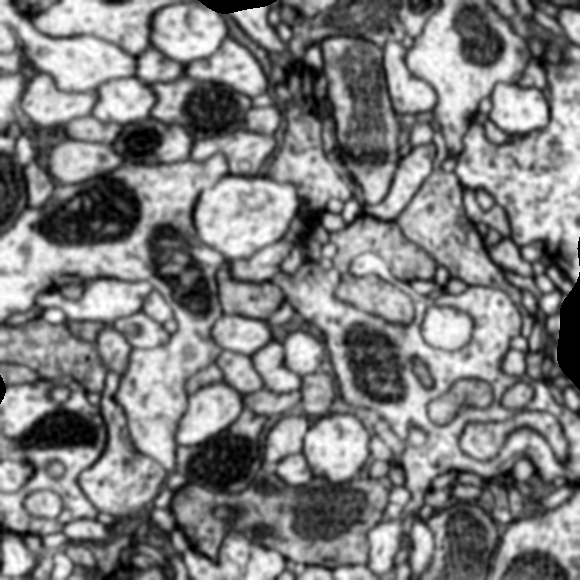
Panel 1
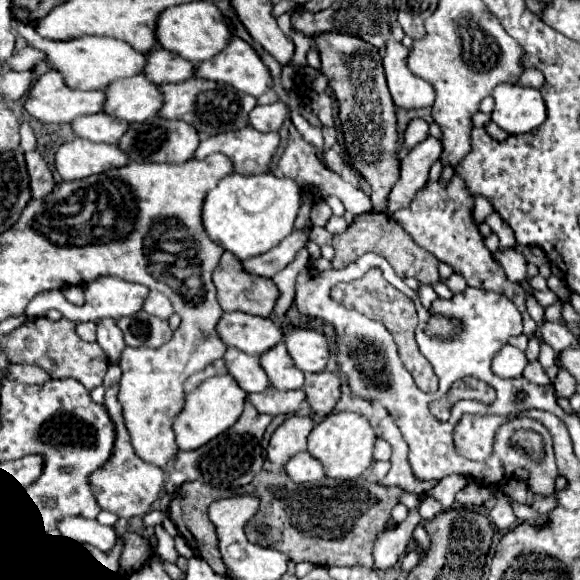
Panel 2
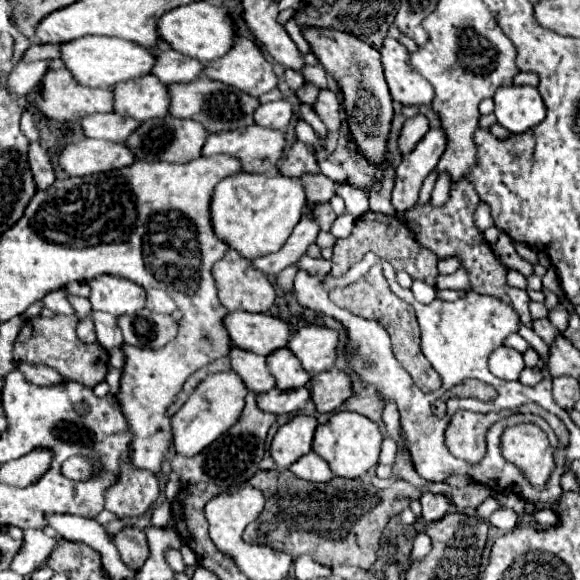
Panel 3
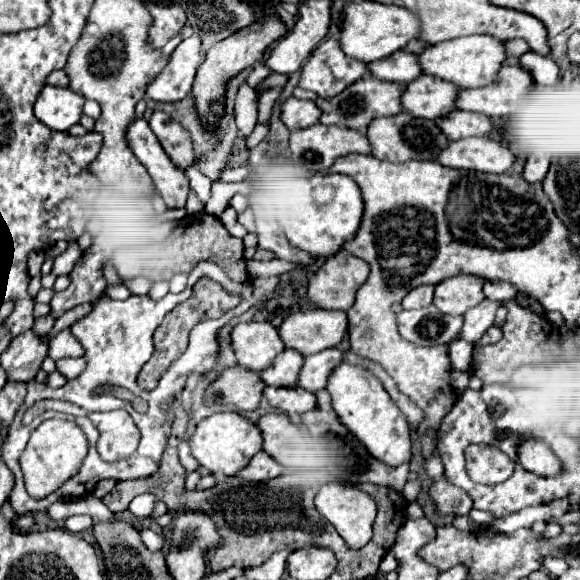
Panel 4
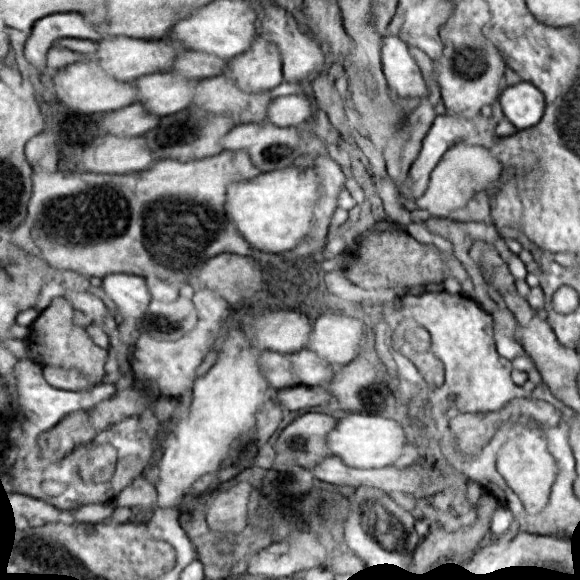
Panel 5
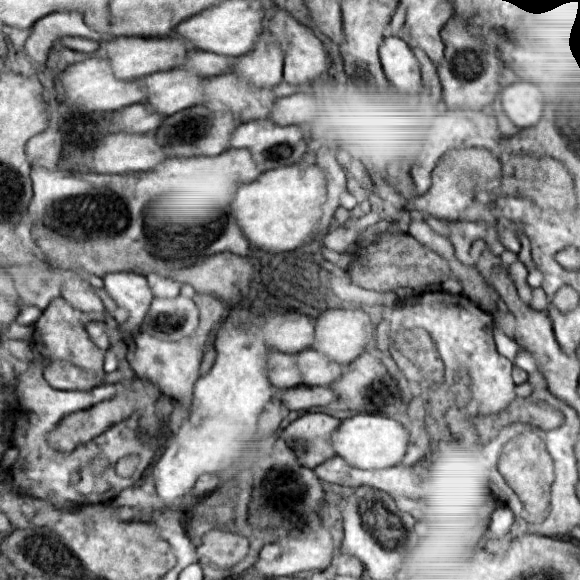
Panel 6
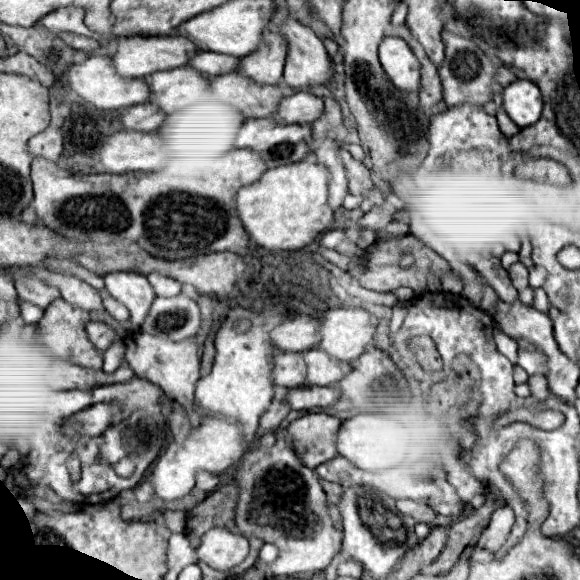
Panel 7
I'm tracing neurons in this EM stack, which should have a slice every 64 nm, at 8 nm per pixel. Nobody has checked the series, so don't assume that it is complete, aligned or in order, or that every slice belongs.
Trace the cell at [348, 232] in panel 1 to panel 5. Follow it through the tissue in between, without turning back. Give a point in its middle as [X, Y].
[385, 258]

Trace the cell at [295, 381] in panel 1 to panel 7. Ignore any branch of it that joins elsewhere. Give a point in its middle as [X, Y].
[323, 370]

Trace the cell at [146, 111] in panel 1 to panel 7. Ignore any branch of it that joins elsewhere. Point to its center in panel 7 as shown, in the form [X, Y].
[181, 89]

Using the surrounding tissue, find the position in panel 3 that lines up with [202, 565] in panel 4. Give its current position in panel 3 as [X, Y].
[377, 565]

